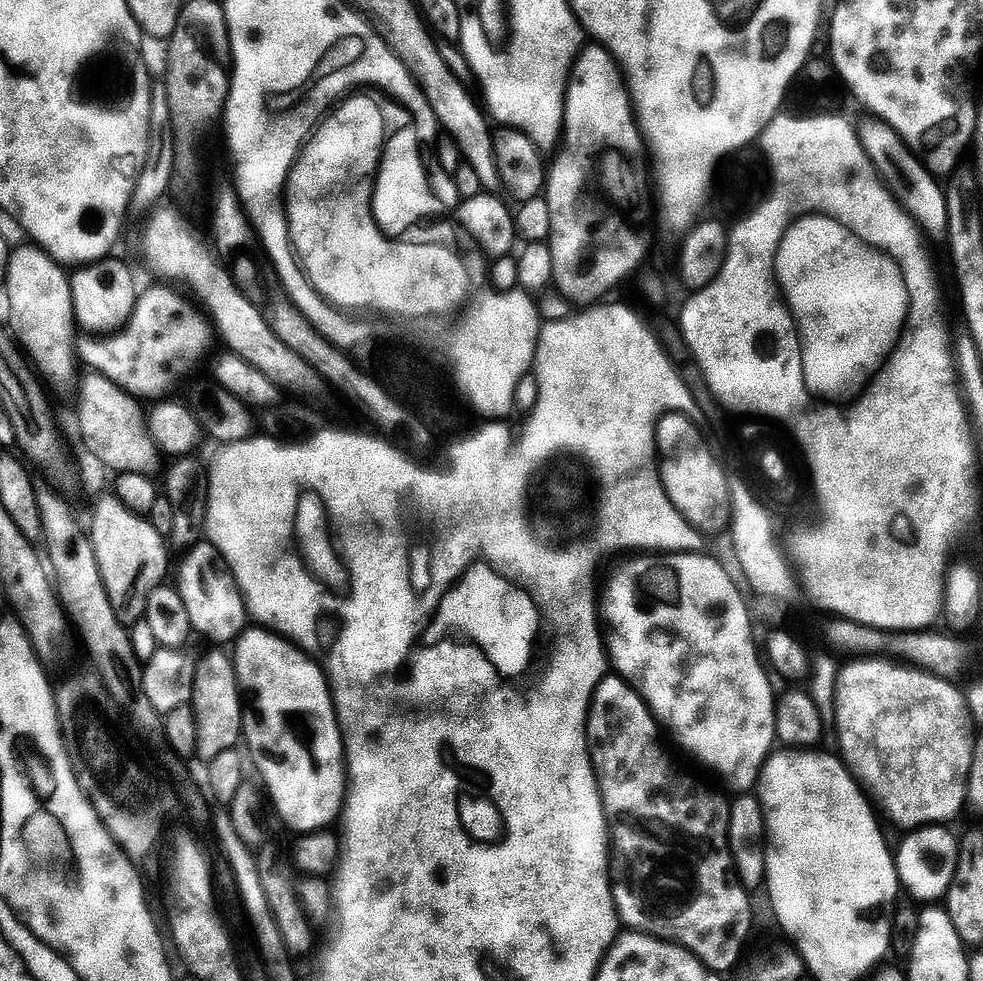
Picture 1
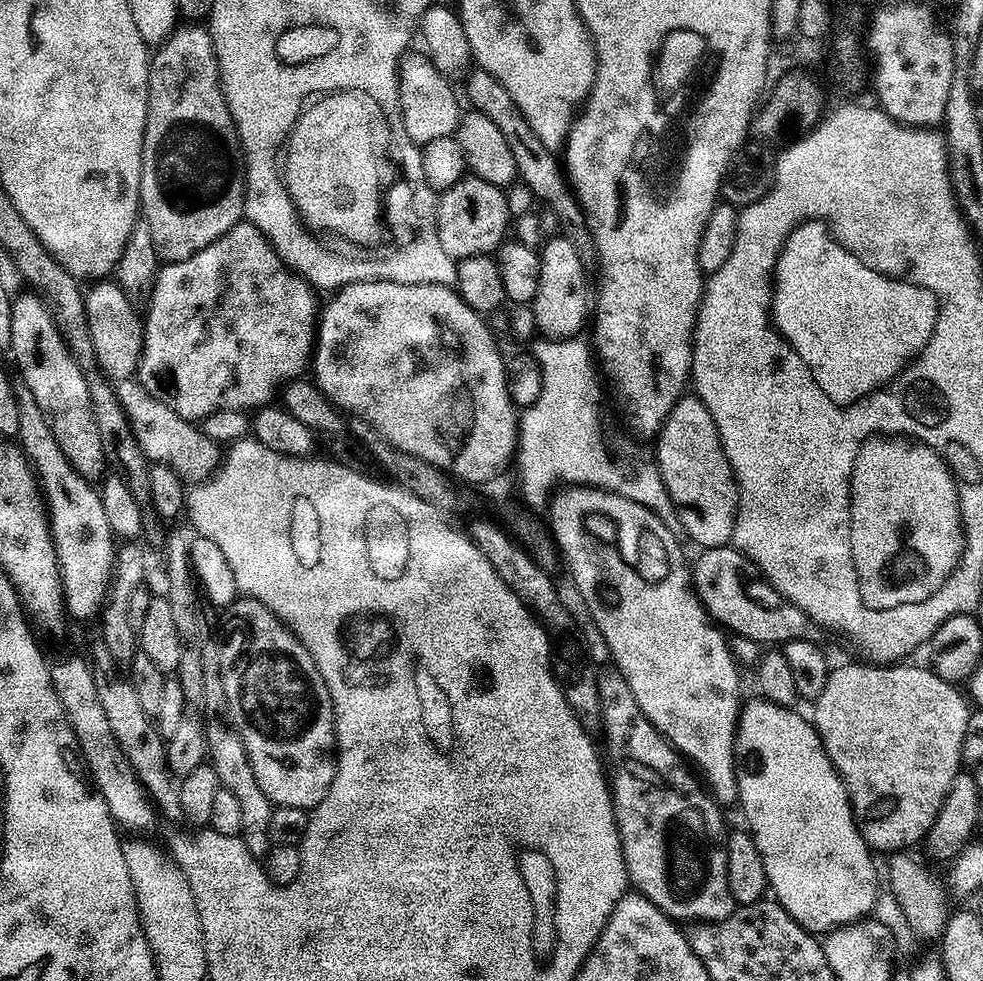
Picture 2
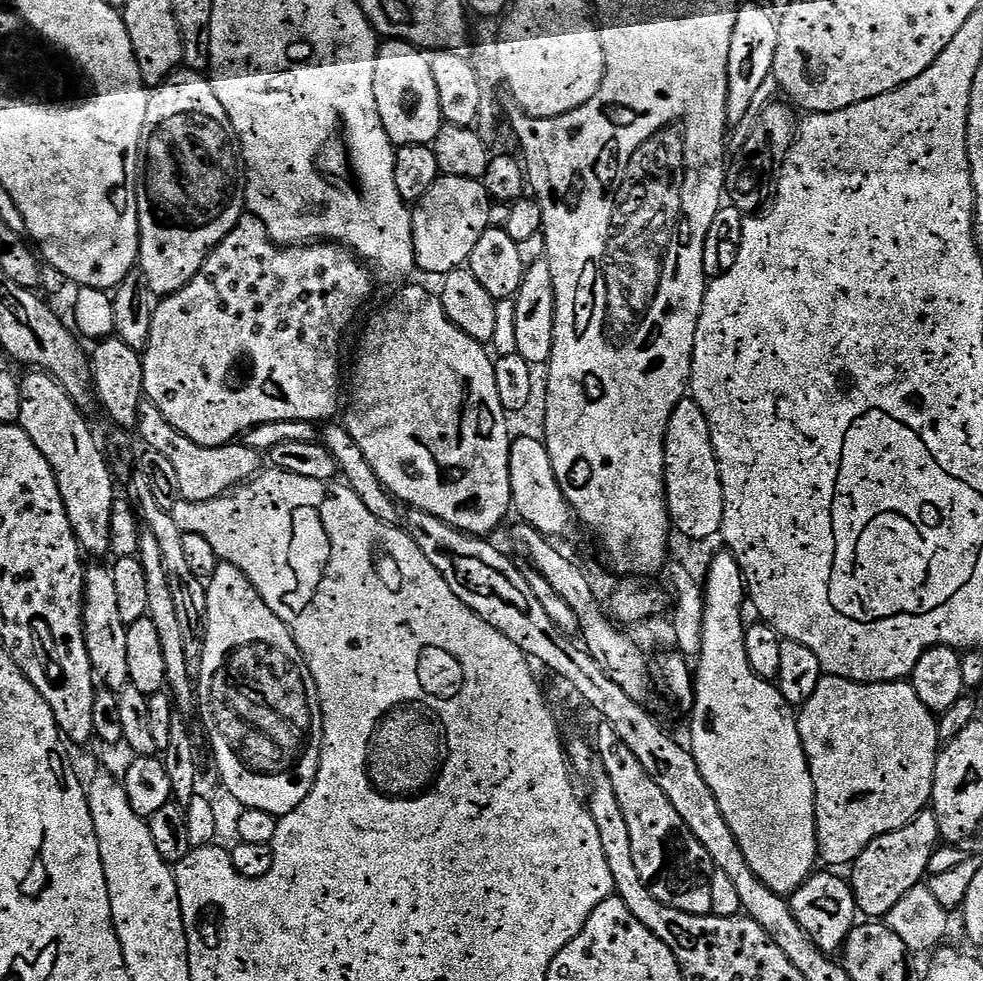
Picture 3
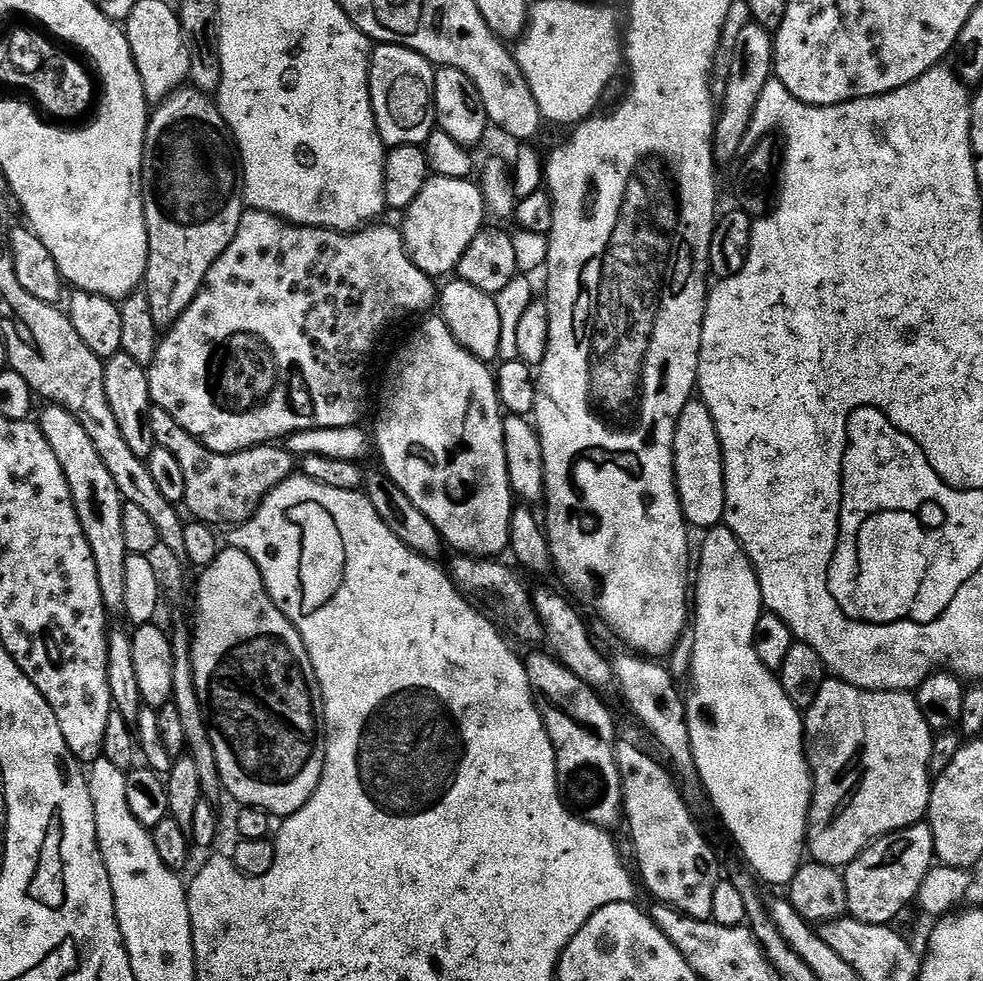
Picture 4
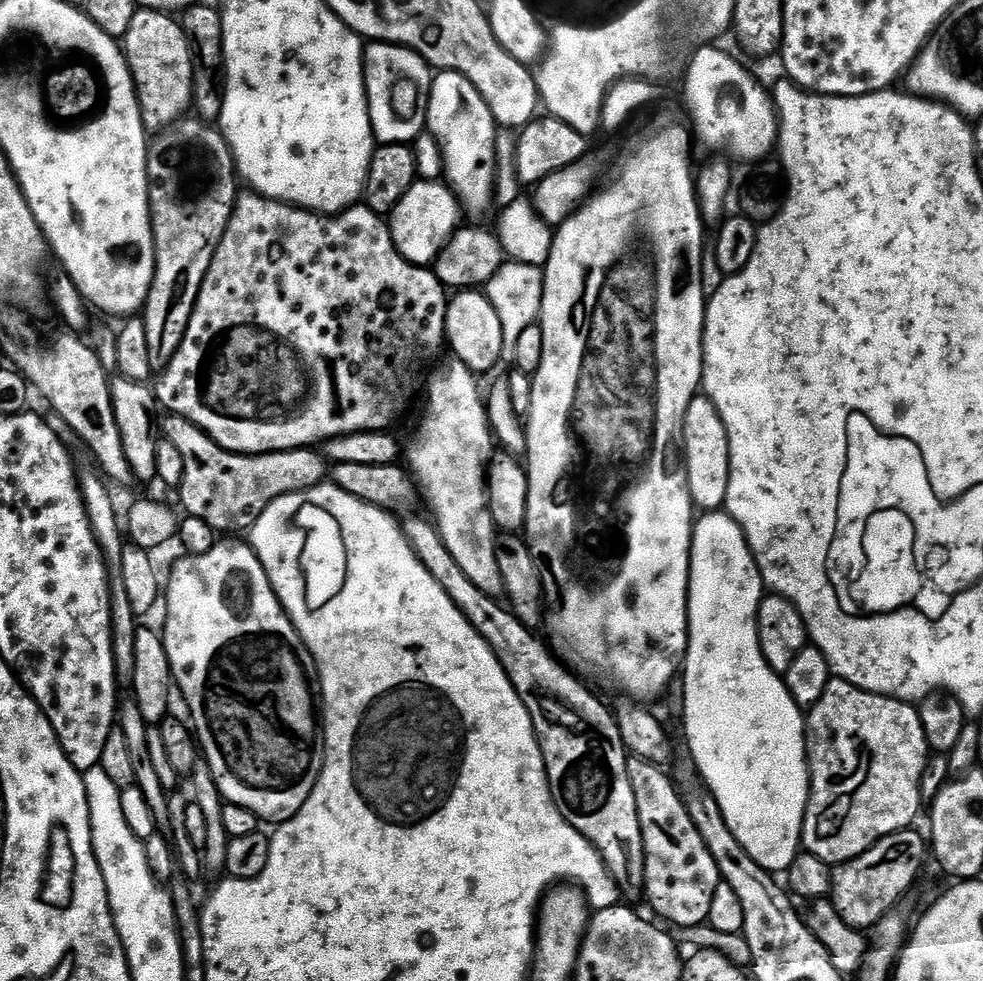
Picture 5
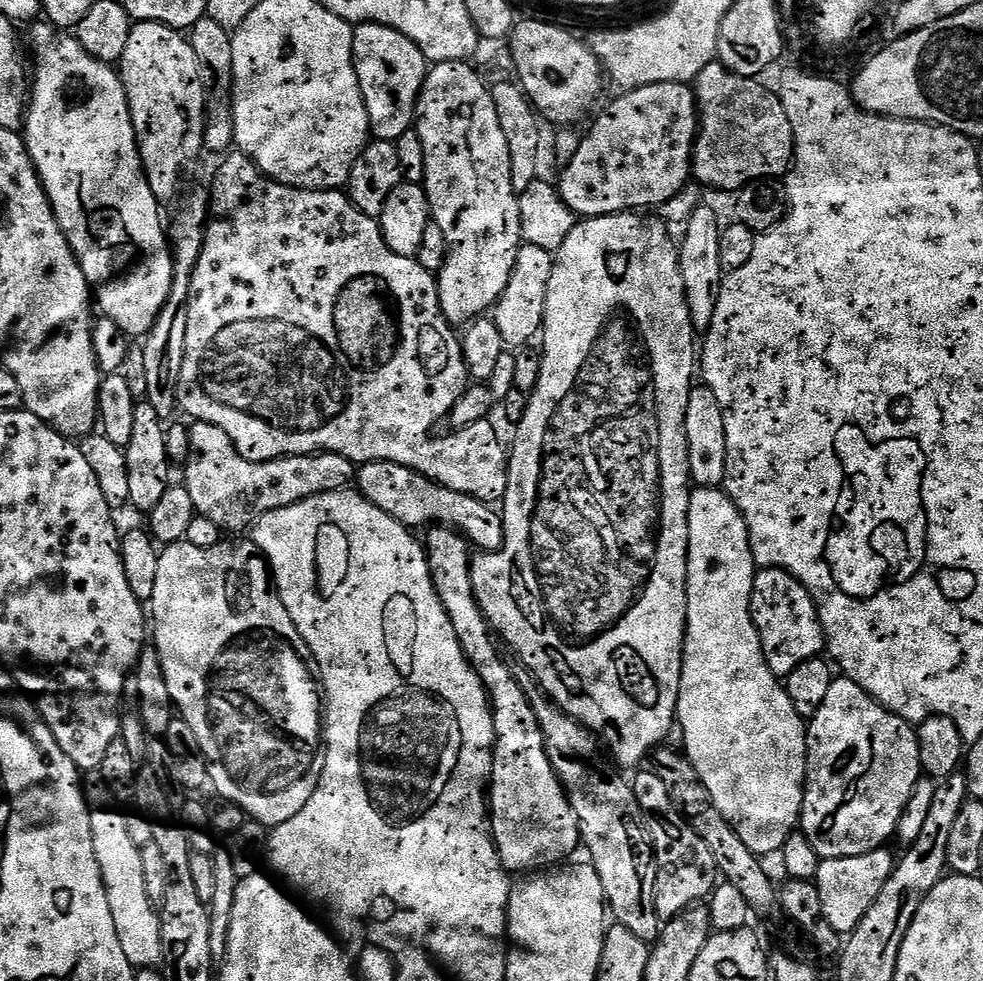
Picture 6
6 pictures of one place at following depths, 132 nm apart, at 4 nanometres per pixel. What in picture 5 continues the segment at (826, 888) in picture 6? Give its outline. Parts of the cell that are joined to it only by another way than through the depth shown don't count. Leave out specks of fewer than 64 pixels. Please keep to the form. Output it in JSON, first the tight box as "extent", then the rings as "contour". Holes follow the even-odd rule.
{"extent":[830,830,926,930],"contour":[[[916,830],[895,832],[882,838],[858,858],[839,865],[832,873],[830,899],[841,921],[857,930],[870,930],[911,888],[920,876],[926,856],[926,840]]]}

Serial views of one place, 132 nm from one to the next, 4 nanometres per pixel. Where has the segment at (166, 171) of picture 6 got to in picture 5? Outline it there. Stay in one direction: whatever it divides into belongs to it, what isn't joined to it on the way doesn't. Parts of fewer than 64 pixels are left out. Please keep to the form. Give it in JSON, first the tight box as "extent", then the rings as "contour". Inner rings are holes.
{"extent":[122,10,193,130],"contour":[[[138,10],[130,30],[122,37],[122,47],[128,58],[128,69],[136,84],[136,97],[145,129],[167,130],[185,119],[184,112],[193,107],[192,48],[184,33],[184,25],[167,12]]]}

